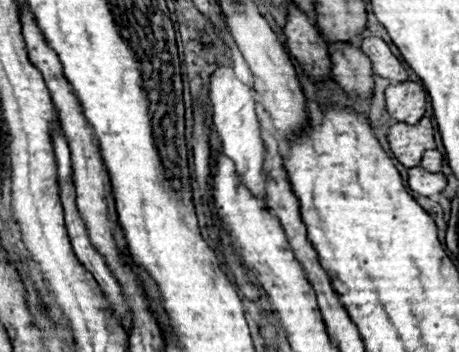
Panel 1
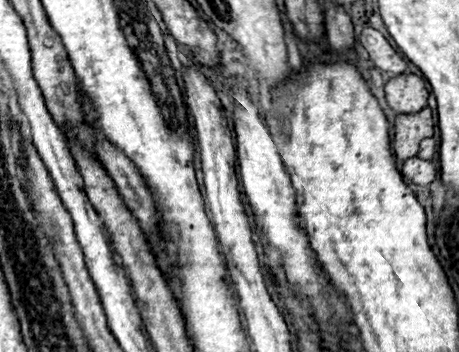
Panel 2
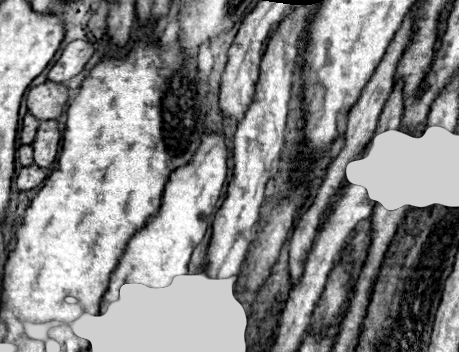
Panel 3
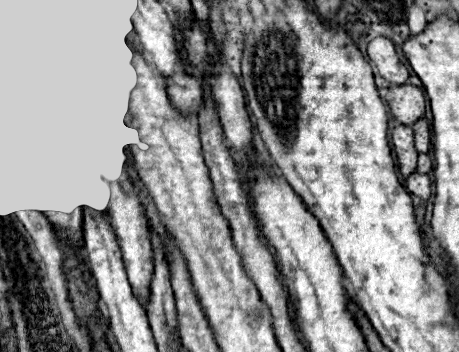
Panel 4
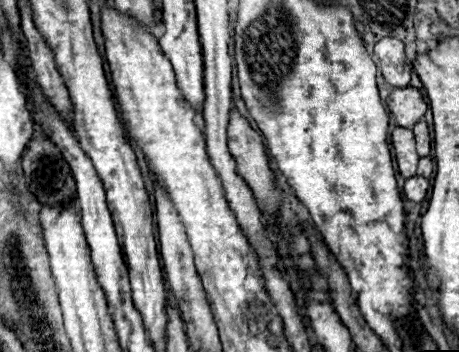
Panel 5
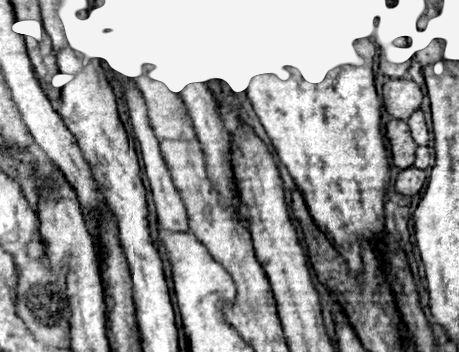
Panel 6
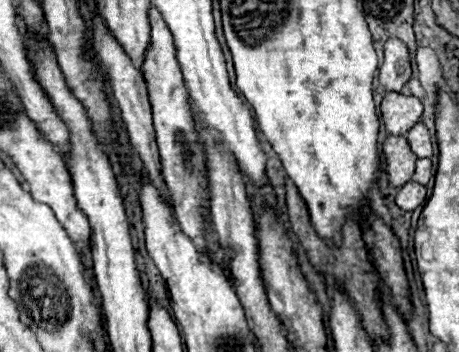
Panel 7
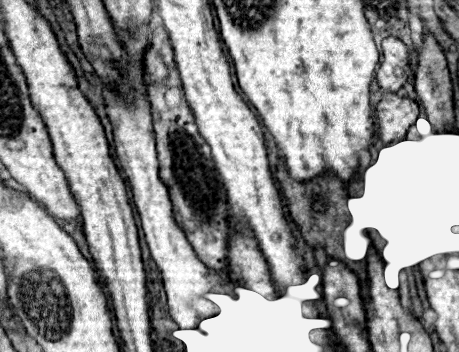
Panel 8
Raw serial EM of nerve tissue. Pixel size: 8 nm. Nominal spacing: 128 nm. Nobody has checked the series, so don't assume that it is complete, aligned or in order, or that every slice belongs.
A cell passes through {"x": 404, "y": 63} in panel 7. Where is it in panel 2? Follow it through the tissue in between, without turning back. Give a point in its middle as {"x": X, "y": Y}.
{"x": 384, "y": 57}

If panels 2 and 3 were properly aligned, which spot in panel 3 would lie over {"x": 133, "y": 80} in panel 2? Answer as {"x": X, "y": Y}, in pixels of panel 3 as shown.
{"x": 326, "y": 81}

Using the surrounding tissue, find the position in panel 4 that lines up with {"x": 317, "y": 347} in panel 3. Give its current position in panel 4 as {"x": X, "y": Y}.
{"x": 140, "y": 349}

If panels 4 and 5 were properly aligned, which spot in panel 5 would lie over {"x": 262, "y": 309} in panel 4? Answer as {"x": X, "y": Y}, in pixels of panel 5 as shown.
{"x": 262, "y": 309}

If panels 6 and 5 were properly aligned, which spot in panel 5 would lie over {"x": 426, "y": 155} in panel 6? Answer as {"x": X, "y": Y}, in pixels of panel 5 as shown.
{"x": 428, "y": 166}

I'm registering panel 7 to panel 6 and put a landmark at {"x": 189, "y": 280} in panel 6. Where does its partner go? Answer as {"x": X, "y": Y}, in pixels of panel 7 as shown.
{"x": 191, "y": 291}

